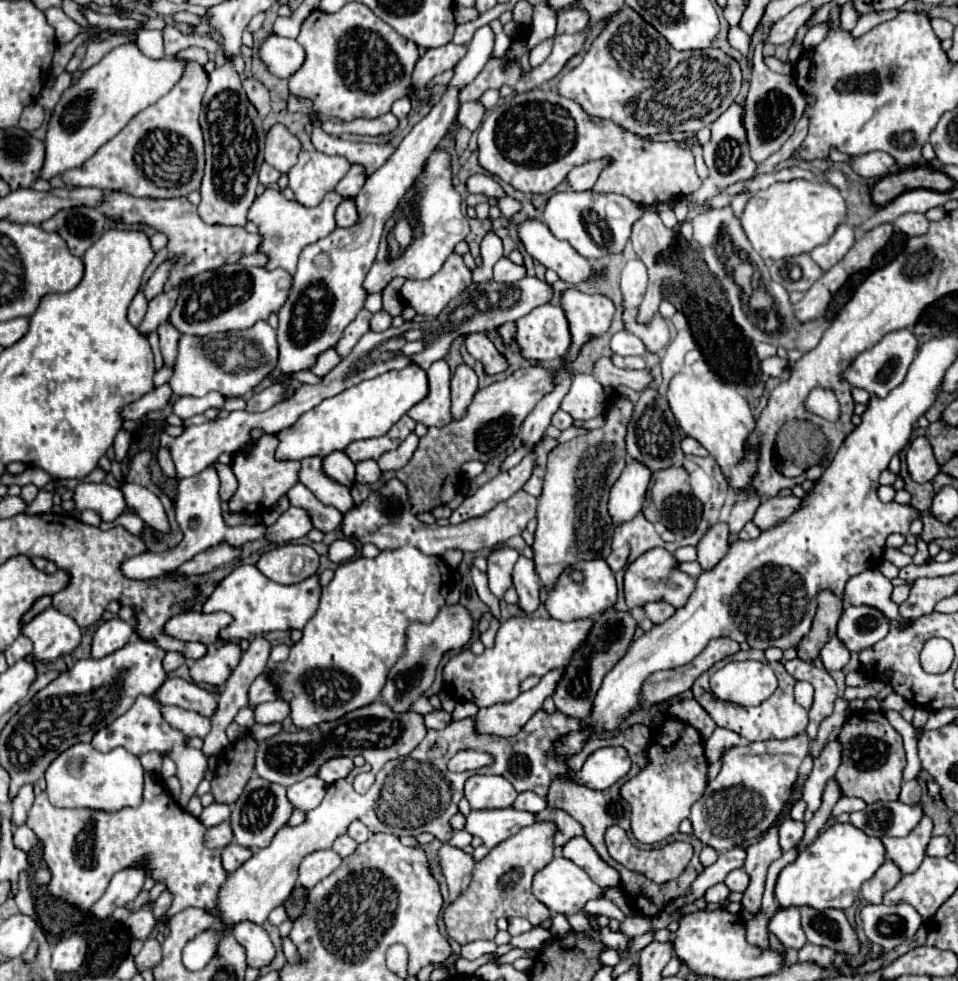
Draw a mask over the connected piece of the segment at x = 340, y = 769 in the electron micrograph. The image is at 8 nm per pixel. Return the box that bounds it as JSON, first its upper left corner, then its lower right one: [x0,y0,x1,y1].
[317,758,353,784]

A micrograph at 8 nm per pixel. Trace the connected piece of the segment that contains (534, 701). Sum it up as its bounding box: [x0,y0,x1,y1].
[475,668,563,736]

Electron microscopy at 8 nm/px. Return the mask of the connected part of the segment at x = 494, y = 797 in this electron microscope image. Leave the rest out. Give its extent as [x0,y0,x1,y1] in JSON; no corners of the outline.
[465,774,517,810]

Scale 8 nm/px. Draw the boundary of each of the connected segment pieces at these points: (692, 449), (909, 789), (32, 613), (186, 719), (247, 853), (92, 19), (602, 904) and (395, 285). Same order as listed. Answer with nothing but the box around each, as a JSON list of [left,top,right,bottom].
[[681,436,709,456],[899,780,921,804],[21,596,52,625],[163,706,211,736],[223,842,253,872],[79,8,144,30],[583,900,625,920],[382,278,404,316]]

